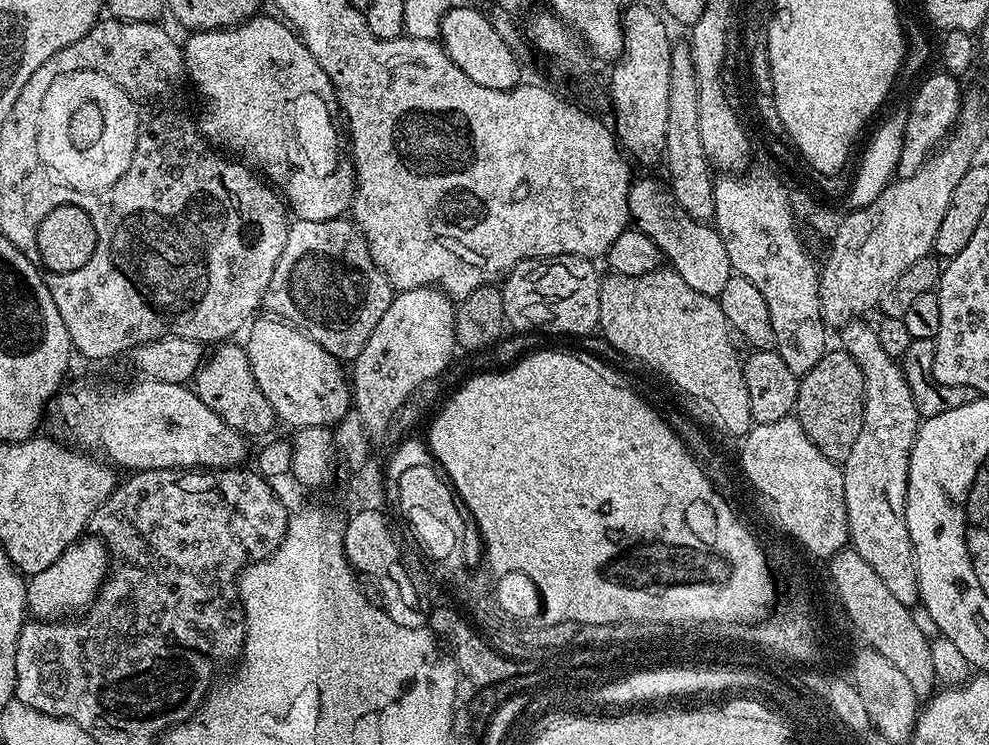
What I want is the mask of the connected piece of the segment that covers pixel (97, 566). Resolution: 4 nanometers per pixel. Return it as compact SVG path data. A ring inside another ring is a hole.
M81 538L71 544L46 570L34 574L27 581L28 612L37 620L72 618L83 613L104 587L110 571L110 557L104 541Z

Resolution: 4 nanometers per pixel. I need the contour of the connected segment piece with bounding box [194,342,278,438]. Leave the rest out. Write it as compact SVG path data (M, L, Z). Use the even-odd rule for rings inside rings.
M224 342L211 349L210 355L201 364L194 381L194 391L226 426L234 426L245 438L252 436L267 437L272 427L277 427L278 421L274 406L266 402L266 394L258 390L258 382L254 382L254 374L250 370L248 353L236 342Z

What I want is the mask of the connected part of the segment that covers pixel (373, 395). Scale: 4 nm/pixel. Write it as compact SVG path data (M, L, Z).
M411 288L393 295L386 314L350 368L354 410L369 433L386 431L388 423L401 415L402 407L427 380L447 373L458 352L456 309L452 297L438 288Z

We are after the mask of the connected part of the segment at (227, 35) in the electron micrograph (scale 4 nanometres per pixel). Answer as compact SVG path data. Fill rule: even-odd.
M257 14L250 20L243 20L241 24L236 24L233 28L206 28L196 30L191 33L192 36L187 41L183 41L184 50L184 70L187 79L196 87L196 92L200 95L200 100L204 103L204 109L198 112L198 127L205 140L217 149L223 150L228 154L235 154L243 158L279 195L282 197L285 205L290 209L291 215L296 220L305 220L306 222L326 222L343 217L351 209L352 196L356 192L356 170L351 159L346 158L340 153L340 140L342 144L342 128L336 125L336 116L338 120L338 105L336 102L336 91L332 88L330 78L322 66L310 54L310 50L301 42L300 37L283 19L275 15L264 16Z

